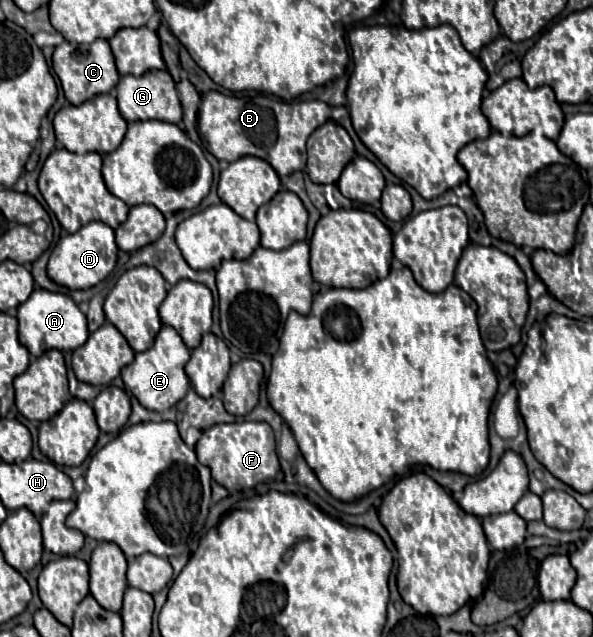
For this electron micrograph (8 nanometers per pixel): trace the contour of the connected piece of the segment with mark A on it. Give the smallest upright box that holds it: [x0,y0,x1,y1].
[17,288,89,356]

